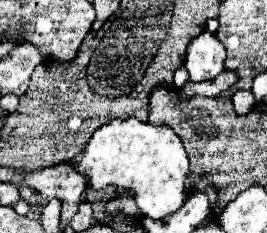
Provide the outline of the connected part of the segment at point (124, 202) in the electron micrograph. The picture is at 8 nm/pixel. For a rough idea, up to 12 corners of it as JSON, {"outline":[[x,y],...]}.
{"outline":[[131,191],[107,203],[107,213],[123,211],[129,217],[141,215]]}

